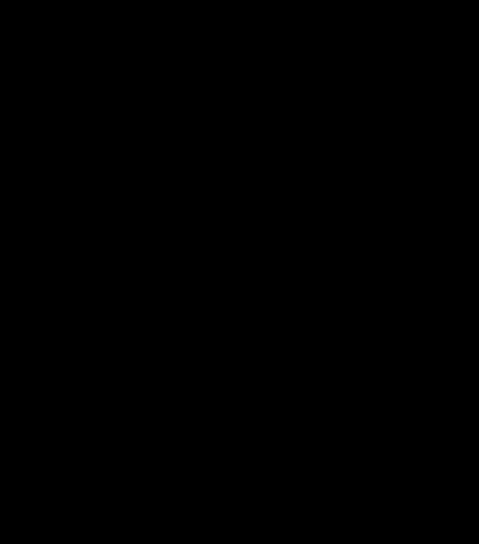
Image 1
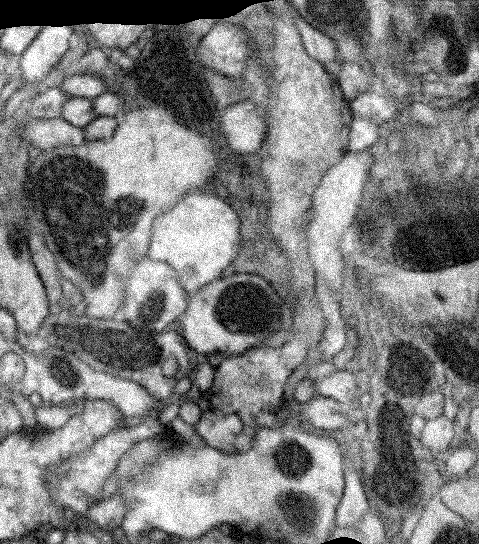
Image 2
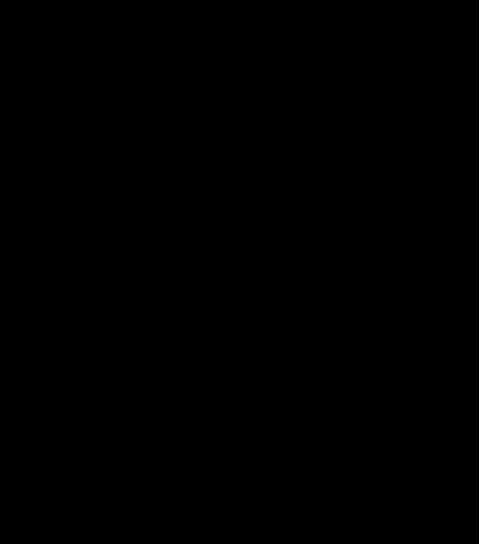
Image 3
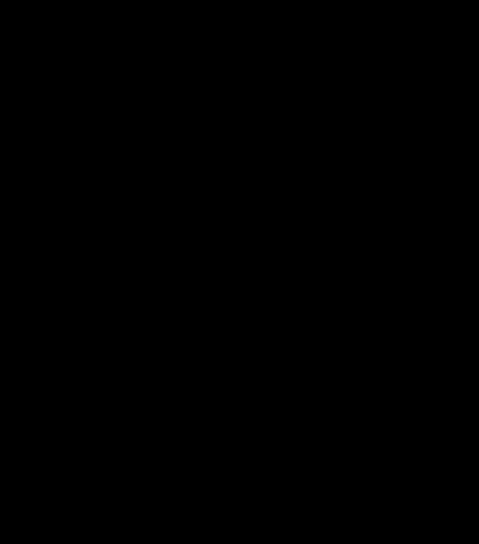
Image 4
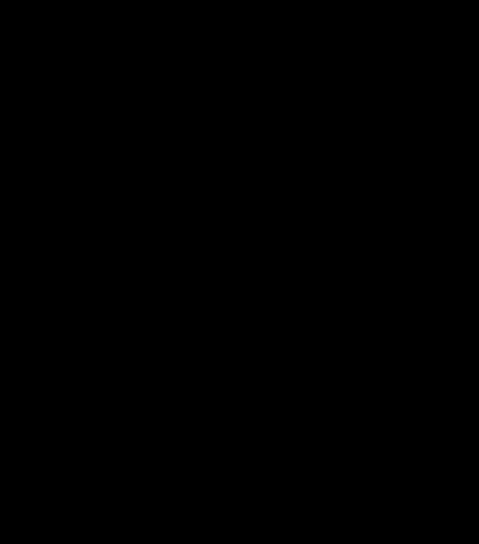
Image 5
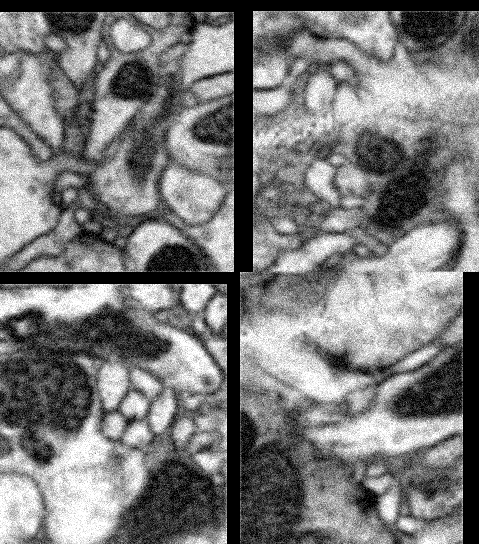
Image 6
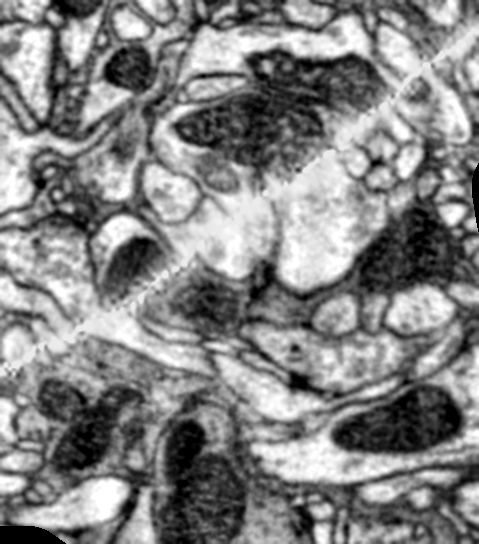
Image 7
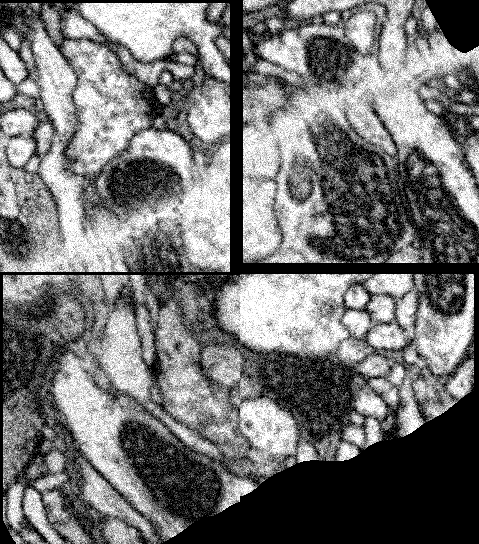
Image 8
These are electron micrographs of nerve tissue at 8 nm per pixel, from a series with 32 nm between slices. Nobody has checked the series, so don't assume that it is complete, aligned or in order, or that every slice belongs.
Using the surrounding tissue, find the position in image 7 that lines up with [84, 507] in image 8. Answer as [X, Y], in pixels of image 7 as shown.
[378, 515]

